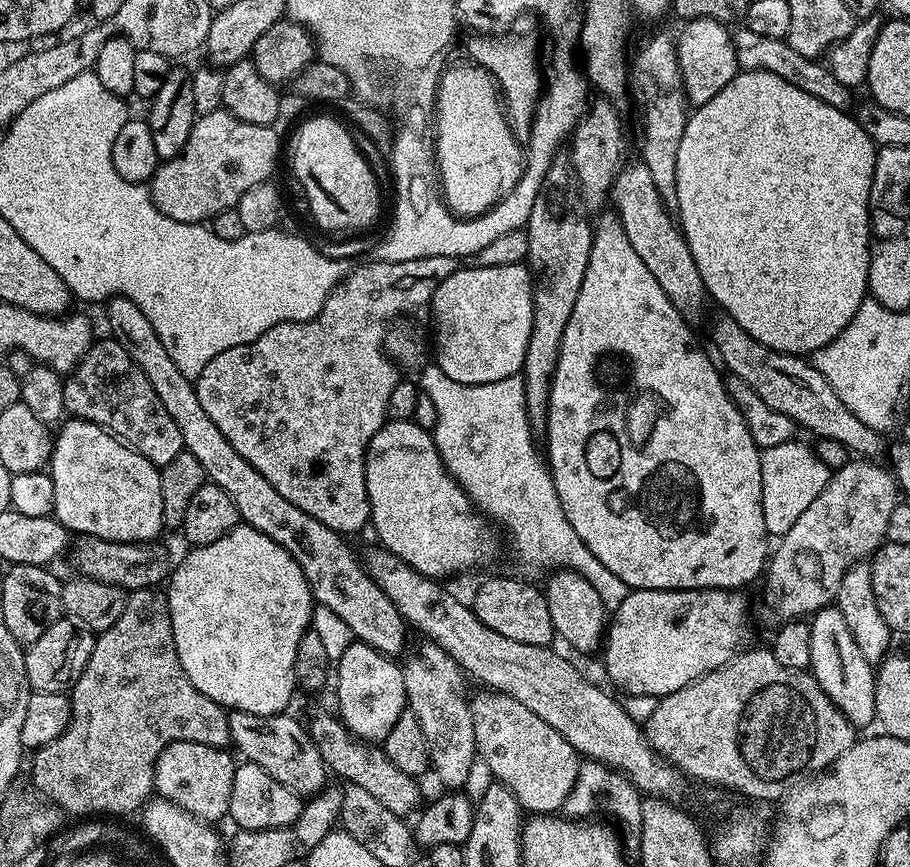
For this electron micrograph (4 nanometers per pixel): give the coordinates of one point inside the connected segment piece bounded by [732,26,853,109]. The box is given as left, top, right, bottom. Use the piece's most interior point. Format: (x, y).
(754, 54)

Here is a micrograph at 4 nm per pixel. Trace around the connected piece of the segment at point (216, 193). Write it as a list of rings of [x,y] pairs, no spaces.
[[[223,110],[197,116],[196,125],[184,149],[172,160],[156,169],[150,181],[152,200],[166,218],[199,224],[236,203],[250,186],[269,183],[273,179],[276,159],[280,156],[280,136],[272,126],[254,126],[234,118]]]

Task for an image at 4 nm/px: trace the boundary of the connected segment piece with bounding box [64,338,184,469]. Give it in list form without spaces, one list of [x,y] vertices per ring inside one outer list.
[[[97,339],[78,367],[67,373],[64,380],[64,410],[69,417],[104,428],[116,439],[124,441],[129,448],[141,452],[159,469],[184,451],[182,434],[178,434],[174,418],[170,418],[158,394],[154,394],[150,378],[142,374],[134,358],[126,354],[117,340]]]

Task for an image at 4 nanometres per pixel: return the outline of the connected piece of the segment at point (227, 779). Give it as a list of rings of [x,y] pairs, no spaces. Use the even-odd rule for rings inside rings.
[[[174,741],[156,760],[156,786],[155,791],[163,799],[174,802],[182,810],[186,810],[191,816],[196,816],[205,822],[217,822],[228,816],[230,806],[230,790],[234,790],[234,774],[237,761],[232,760],[233,753],[223,748],[215,748],[202,742],[178,742]]]

